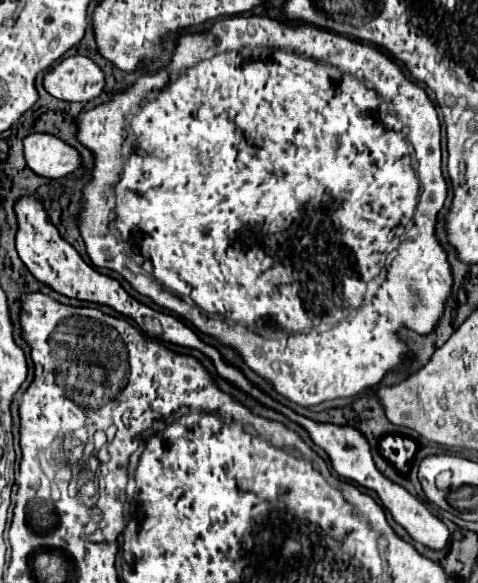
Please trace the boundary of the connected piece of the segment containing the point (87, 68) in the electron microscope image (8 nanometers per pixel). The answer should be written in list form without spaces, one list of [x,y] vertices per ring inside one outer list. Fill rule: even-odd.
[[[66,57],[44,75],[44,89],[62,101],[90,101],[100,95],[104,75],[88,57]]]

